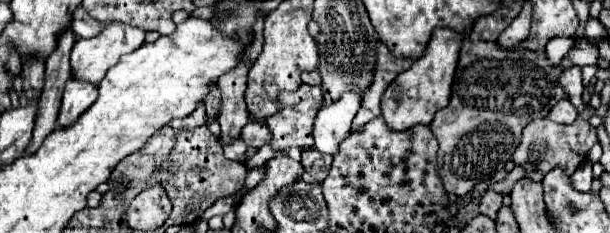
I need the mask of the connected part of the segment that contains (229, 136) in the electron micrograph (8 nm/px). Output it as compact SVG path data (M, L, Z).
M242 54L240 64L218 80L218 88L222 92L222 110L218 116L222 128L220 132L222 144L232 144L234 140L238 140L242 128L250 122L250 114L244 102L248 70L250 68L246 64L246 56Z

